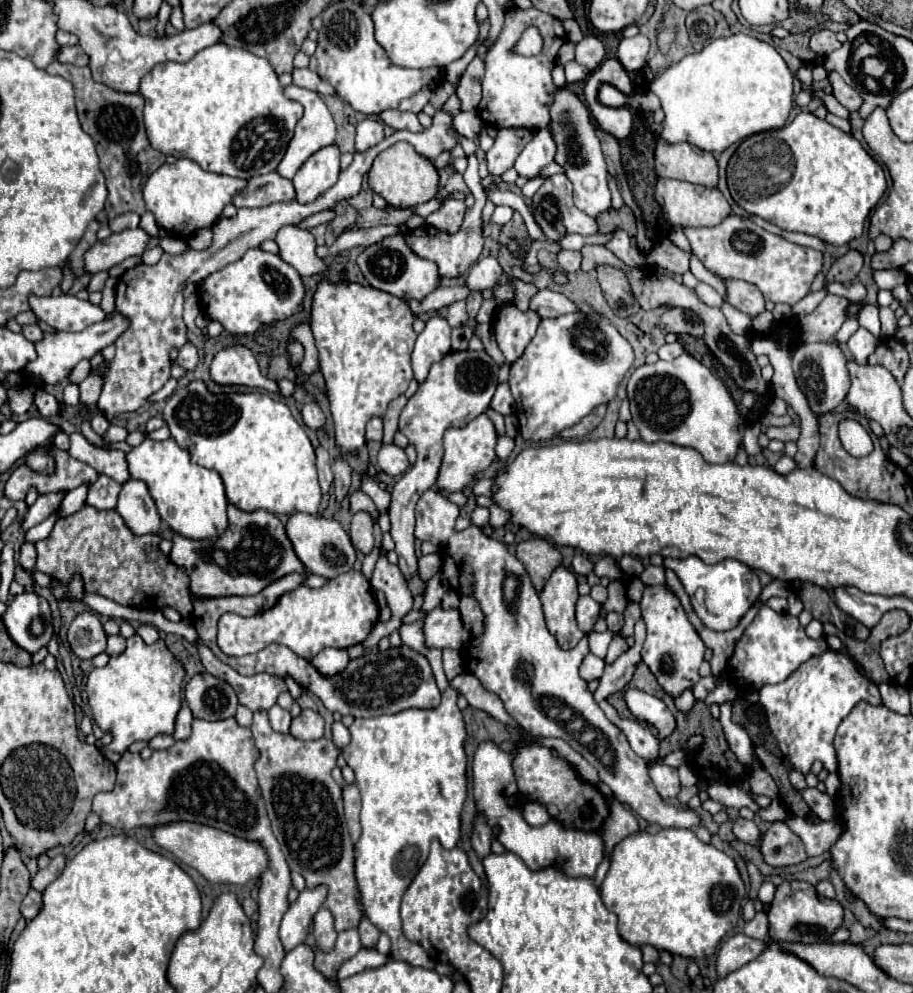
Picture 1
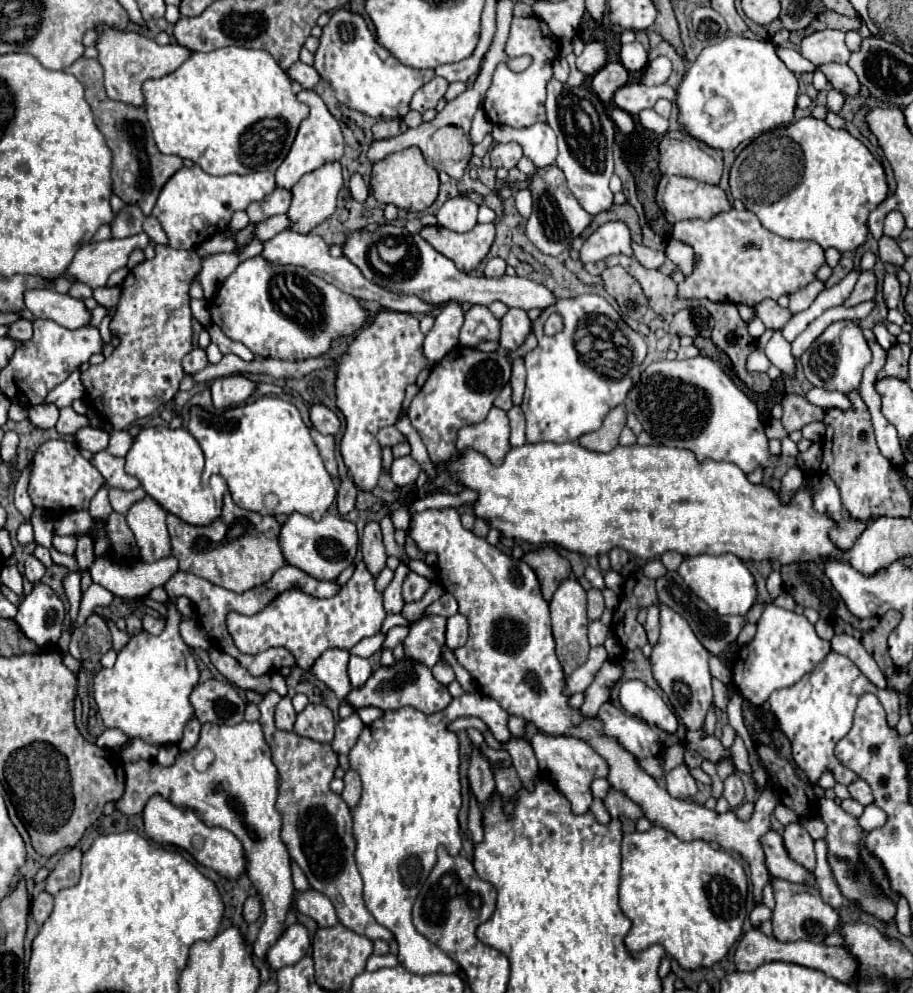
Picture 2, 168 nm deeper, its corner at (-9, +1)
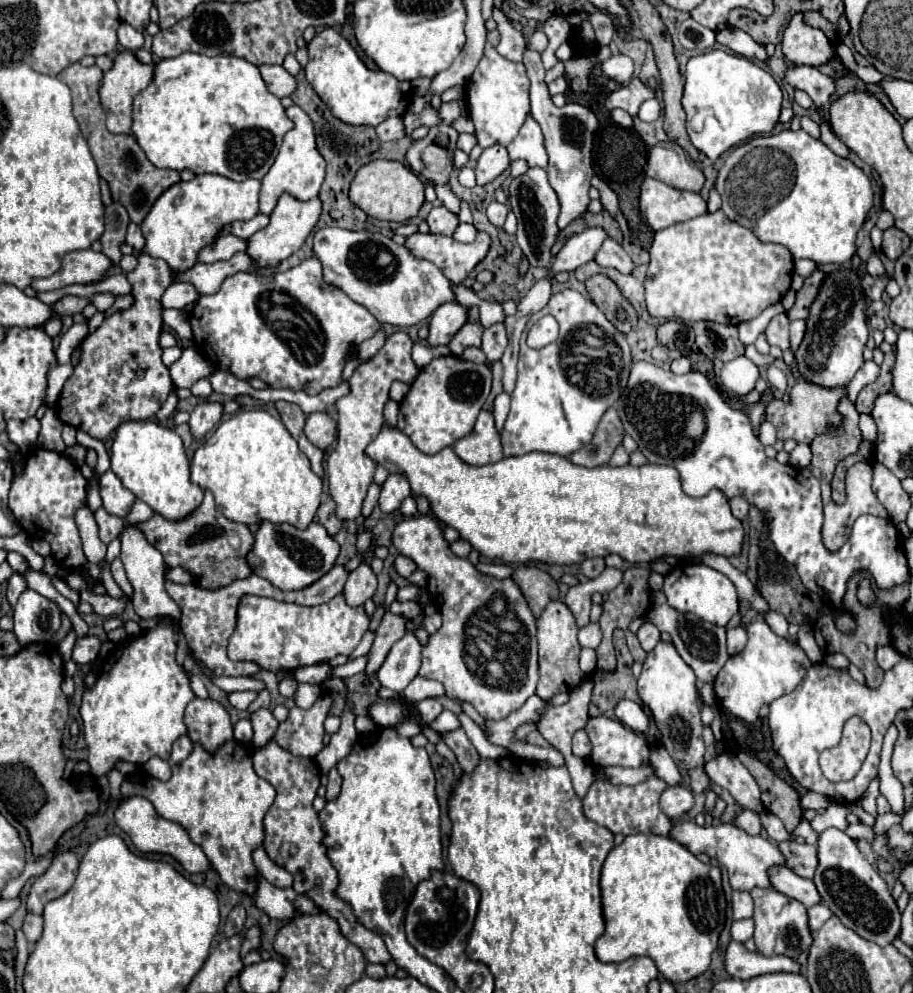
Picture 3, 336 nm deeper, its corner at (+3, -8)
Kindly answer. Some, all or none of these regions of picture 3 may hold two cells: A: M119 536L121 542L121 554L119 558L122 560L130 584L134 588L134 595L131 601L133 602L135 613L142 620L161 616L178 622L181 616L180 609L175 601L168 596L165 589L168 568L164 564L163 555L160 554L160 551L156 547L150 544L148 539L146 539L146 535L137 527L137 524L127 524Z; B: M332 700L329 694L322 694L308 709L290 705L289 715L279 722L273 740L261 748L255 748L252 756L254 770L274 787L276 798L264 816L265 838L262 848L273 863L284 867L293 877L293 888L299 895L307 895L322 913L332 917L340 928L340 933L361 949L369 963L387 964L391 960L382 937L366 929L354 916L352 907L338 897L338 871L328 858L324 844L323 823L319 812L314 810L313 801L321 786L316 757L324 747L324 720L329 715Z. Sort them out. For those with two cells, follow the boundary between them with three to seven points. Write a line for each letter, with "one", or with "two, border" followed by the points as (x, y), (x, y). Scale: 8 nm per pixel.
A: one
B: two, border (273, 740), (294, 755), (312, 759)

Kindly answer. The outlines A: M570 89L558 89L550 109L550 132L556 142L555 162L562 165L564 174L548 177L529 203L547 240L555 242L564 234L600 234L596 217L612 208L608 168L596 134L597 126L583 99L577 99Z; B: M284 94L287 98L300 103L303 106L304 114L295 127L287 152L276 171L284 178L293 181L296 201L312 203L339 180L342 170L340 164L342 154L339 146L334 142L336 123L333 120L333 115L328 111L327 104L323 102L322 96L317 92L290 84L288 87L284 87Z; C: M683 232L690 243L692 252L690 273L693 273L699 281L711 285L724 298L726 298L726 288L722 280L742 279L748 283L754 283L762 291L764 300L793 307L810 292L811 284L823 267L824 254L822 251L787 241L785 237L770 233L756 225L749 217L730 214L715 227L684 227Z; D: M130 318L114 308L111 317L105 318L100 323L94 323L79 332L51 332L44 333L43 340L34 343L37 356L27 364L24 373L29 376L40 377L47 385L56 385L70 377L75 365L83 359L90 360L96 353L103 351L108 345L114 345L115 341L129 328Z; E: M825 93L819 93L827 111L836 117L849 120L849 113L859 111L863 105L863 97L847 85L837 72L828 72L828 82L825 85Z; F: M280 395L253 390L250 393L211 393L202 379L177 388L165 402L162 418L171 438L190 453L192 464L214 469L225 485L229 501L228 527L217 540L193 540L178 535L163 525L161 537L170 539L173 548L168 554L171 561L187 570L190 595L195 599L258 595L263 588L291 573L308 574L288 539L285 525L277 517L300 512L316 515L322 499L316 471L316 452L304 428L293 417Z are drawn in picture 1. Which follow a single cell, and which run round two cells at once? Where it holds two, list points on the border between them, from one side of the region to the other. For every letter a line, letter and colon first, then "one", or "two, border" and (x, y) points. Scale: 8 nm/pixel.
A: two, border (564, 173), (572, 187), (573, 203), (595, 218)
B: two, border (333, 141), (331, 144), (319, 148), (296, 171), (292, 180)
C: two, border (692, 254), (706, 268), (721, 280)
D: one
E: two, border (827, 85), (831, 87), (832, 94), (836, 99), (849, 112)
F: two, border (229, 504), (232, 503), (242, 510), (248, 511), (264, 509), (276, 516)

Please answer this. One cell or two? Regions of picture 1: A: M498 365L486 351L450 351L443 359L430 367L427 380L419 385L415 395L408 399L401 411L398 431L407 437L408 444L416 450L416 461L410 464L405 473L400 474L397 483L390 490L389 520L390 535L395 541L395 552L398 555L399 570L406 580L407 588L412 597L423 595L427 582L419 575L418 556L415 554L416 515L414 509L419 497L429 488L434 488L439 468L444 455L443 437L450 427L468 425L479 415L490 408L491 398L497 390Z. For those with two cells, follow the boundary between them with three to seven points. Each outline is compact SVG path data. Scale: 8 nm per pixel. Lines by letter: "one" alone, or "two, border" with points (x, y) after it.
A: one

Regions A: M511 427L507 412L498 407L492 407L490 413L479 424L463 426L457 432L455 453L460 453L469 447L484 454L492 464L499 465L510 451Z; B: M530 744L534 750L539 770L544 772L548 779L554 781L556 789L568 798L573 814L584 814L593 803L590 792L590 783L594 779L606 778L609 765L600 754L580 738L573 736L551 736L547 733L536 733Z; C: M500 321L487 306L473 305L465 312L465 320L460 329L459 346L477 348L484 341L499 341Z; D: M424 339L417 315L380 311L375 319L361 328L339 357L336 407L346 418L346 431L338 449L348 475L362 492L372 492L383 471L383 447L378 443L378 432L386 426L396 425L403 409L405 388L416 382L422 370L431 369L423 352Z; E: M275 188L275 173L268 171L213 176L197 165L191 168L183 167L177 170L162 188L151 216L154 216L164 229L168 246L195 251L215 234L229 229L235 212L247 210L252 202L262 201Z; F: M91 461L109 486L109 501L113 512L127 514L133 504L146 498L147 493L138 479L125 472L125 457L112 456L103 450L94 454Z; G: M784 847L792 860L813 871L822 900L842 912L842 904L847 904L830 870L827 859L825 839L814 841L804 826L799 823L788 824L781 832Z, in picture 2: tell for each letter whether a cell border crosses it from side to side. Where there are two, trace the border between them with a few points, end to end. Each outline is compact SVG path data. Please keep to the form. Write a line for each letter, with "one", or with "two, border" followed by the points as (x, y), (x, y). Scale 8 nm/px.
A: one
B: one
C: one
D: one
E: one
F: two, border (140, 485), (129, 490), (109, 487)
G: two, border (815, 841), (813, 845), (816, 863), (813, 870)

